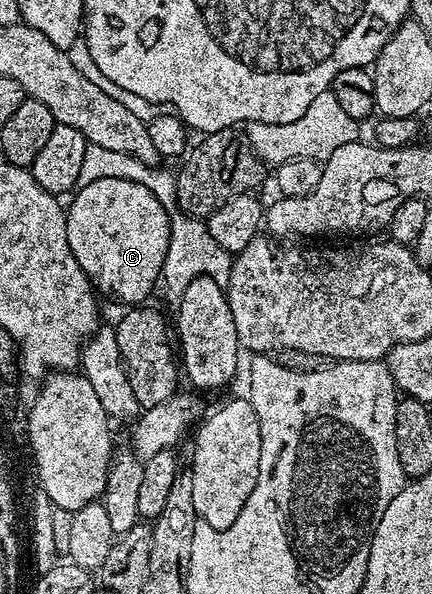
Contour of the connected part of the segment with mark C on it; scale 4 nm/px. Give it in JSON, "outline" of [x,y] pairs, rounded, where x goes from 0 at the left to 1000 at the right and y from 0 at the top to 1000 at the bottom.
{"outline":[[[231,300],[222,306],[183,316],[169,327],[171,340],[157,345],[153,360],[153,387],[157,389],[157,416],[167,416],[167,429],[176,429],[176,443],[185,443],[185,449],[199,458],[199,468],[208,471],[208,478],[218,481],[229,495],[248,493],[255,500],[266,500],[273,507],[285,507],[285,515],[319,517],[331,512],[329,507],[356,487],[356,478],[368,478],[375,465],[375,451],[380,449],[382,429],[389,426],[391,392],[394,392],[394,364],[384,359],[384,352],[373,345],[370,335],[361,335],[361,328],[306,301],[287,300]]]}

